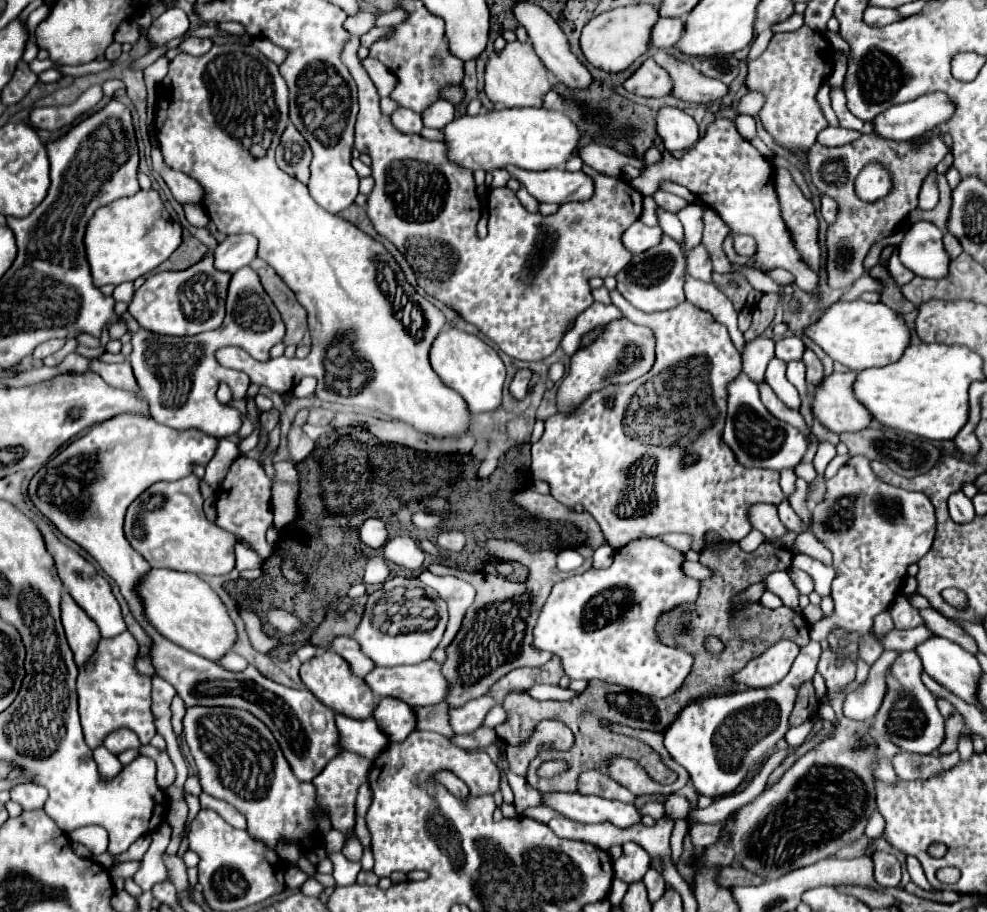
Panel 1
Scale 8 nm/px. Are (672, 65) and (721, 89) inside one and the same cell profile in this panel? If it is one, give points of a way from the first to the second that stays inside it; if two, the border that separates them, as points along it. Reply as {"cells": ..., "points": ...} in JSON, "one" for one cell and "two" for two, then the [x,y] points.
{"cells":"one","points":[[694,81]]}

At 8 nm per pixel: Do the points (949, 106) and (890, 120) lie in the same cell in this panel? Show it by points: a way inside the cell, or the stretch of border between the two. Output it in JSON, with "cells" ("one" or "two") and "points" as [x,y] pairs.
{"cells":"one","points":[[919,108]]}

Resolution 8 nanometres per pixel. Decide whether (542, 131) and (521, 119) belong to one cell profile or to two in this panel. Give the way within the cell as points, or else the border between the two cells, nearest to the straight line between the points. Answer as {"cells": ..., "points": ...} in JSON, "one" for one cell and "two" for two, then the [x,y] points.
{"cells":"one","points":[[531,127]]}

